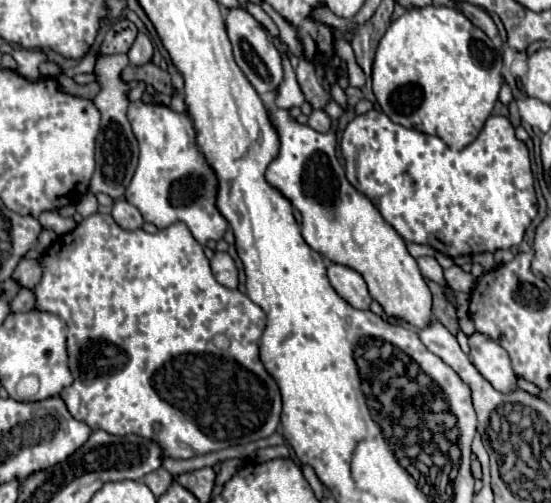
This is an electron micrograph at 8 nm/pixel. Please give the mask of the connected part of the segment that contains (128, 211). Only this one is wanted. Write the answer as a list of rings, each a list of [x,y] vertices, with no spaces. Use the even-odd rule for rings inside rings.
[[[117,200],[115,206],[113,206],[113,214],[111,216],[125,230],[139,230],[143,226],[141,212],[133,204],[129,204],[127,200]]]

